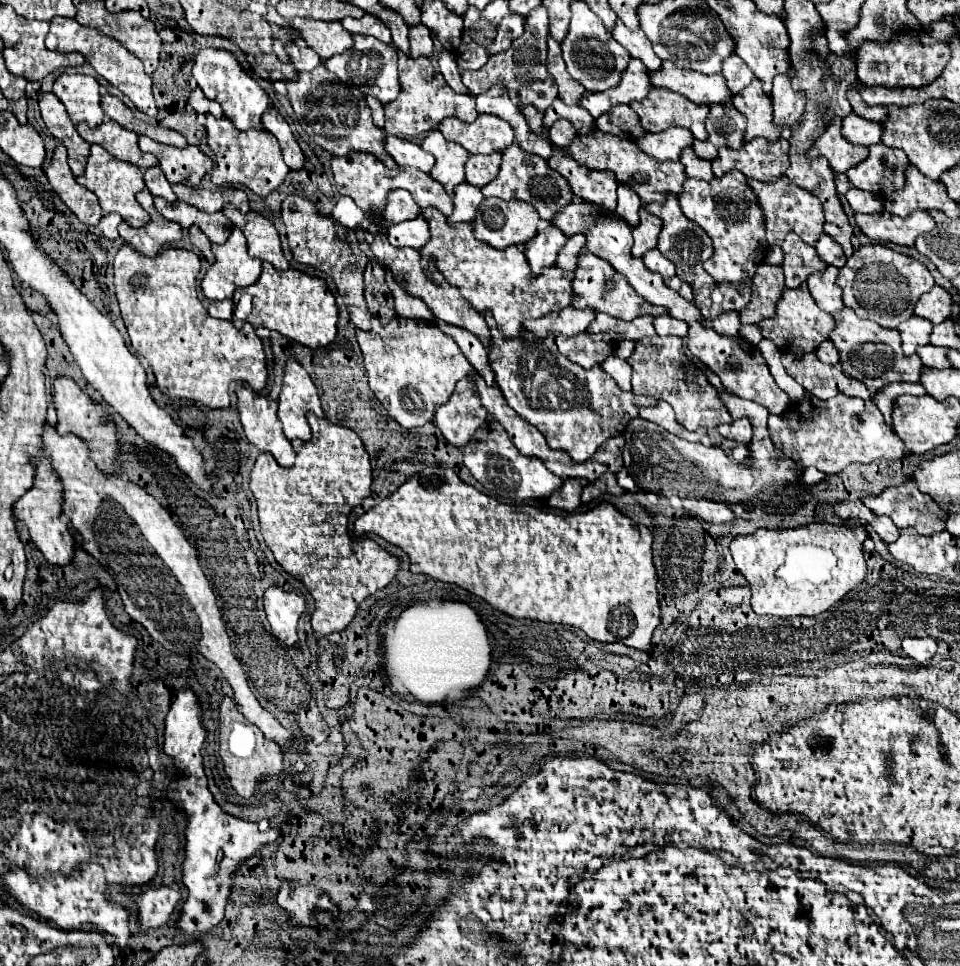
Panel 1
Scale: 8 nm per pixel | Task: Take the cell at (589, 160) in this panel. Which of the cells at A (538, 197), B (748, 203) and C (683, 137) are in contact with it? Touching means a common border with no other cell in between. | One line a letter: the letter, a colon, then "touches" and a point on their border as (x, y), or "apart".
A: apart
B: touches (682, 186)
C: touches (652, 156)

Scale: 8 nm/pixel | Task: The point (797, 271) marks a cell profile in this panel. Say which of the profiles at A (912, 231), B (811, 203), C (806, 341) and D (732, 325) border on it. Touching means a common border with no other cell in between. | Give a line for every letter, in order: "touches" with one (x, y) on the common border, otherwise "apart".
A: apart
B: touches (799, 237)
C: touches (796, 287)
D: apart

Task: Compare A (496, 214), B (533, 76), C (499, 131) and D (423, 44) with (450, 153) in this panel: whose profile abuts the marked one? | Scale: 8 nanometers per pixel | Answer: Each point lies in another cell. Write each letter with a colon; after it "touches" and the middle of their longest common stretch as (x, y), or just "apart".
A: apart
B: apart
C: touches (452, 141)
D: apart

